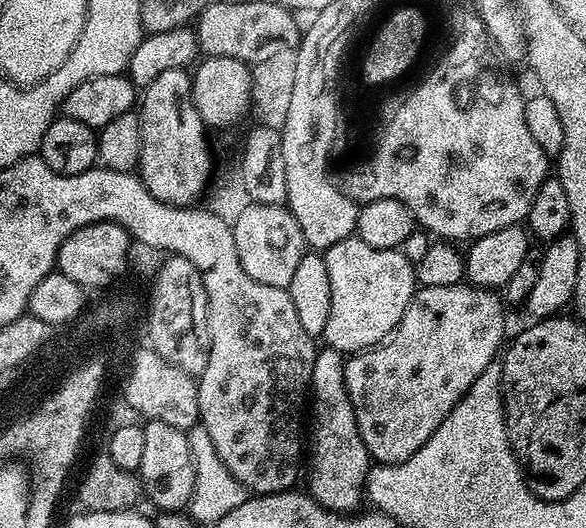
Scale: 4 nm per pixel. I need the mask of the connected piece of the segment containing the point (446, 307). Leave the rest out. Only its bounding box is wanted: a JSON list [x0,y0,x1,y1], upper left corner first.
[344,283,507,466]

